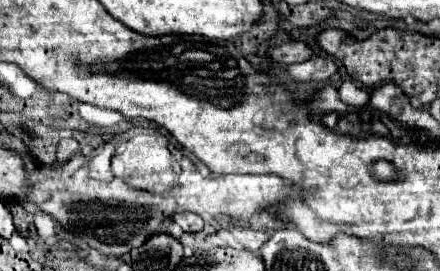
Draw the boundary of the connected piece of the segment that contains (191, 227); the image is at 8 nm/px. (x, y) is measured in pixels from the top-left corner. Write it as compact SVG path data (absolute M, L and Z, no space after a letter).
M182 212L182 214L176 214L172 216L176 224L182 226L184 232L200 232L204 228L204 220L202 216L194 214L194 212Z

